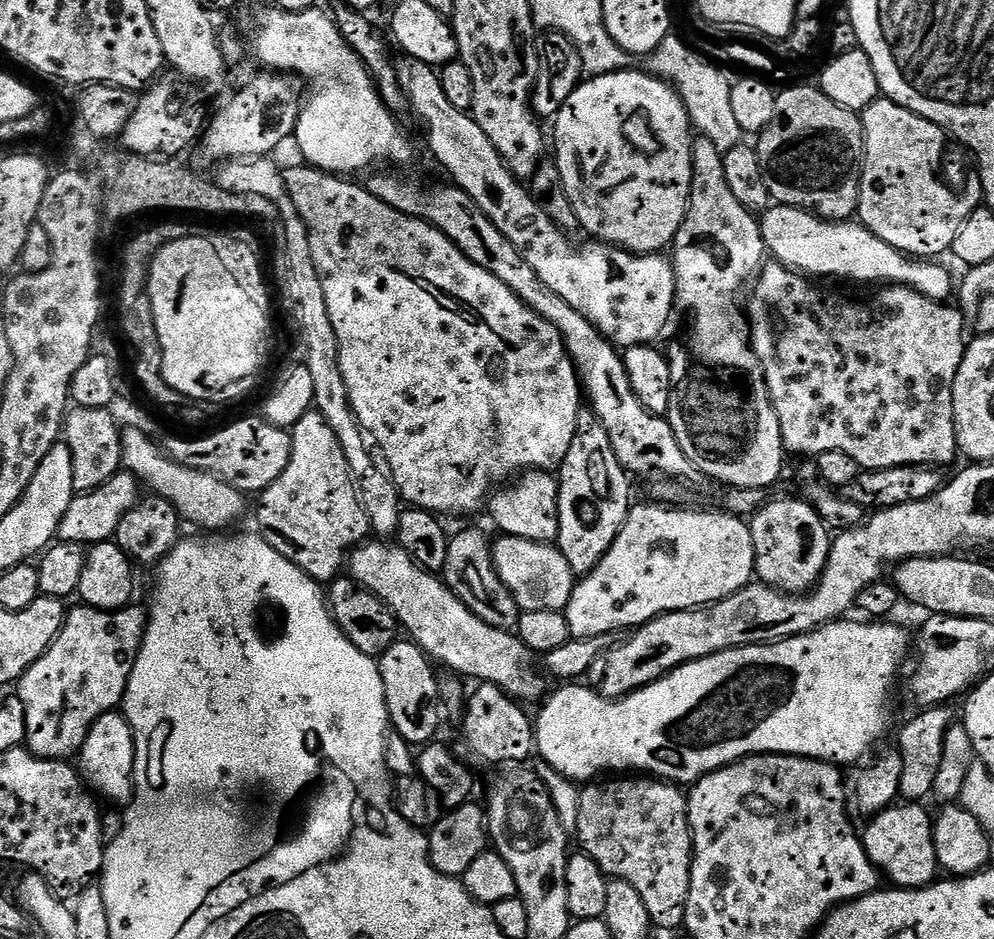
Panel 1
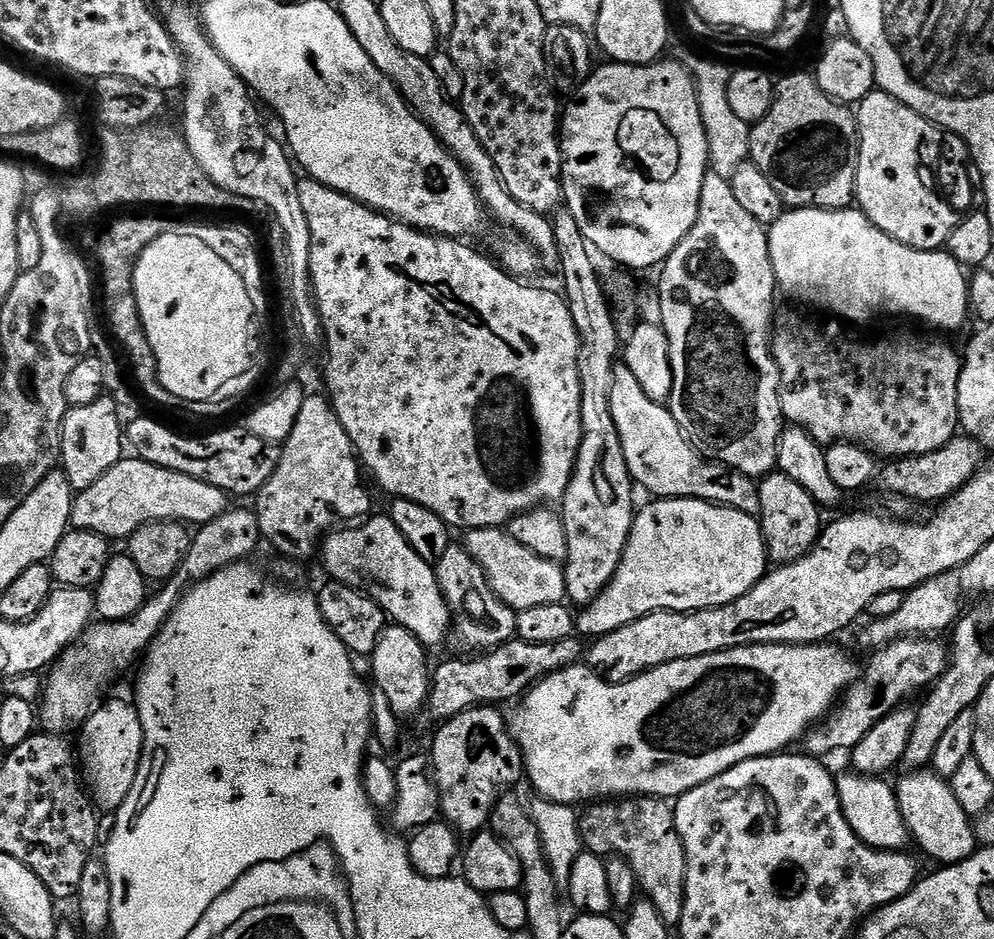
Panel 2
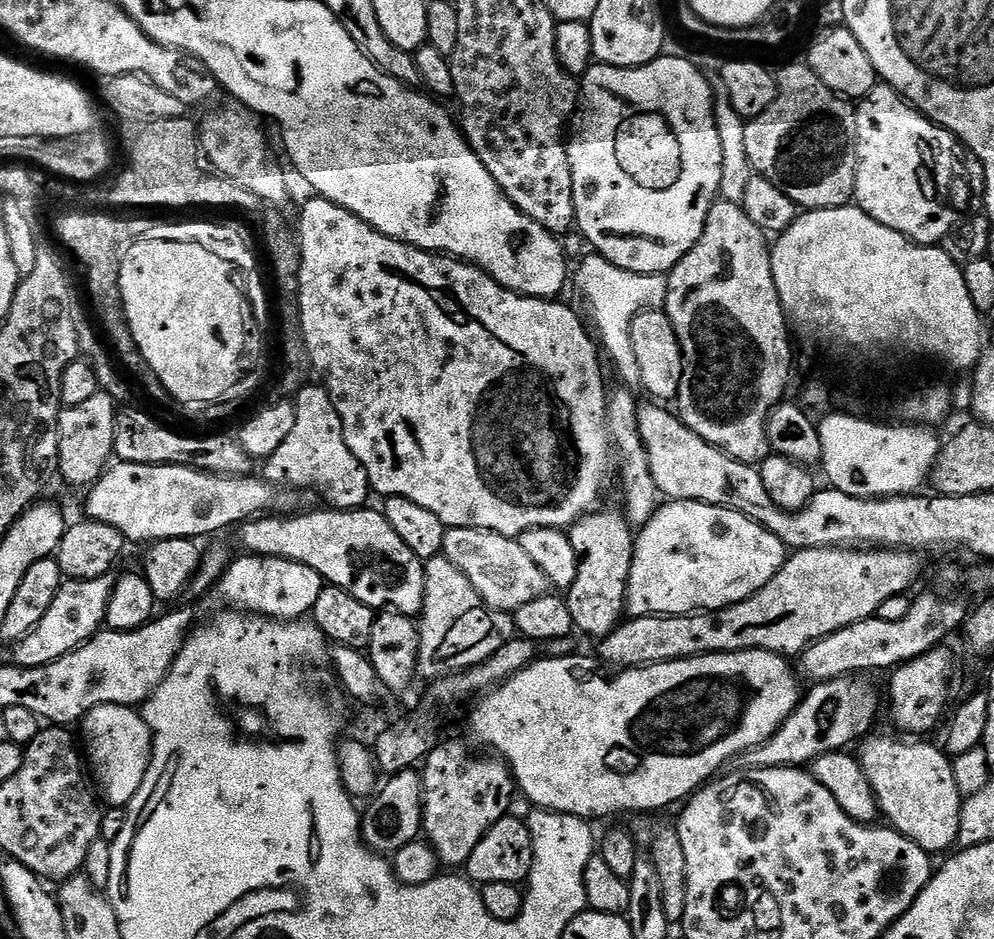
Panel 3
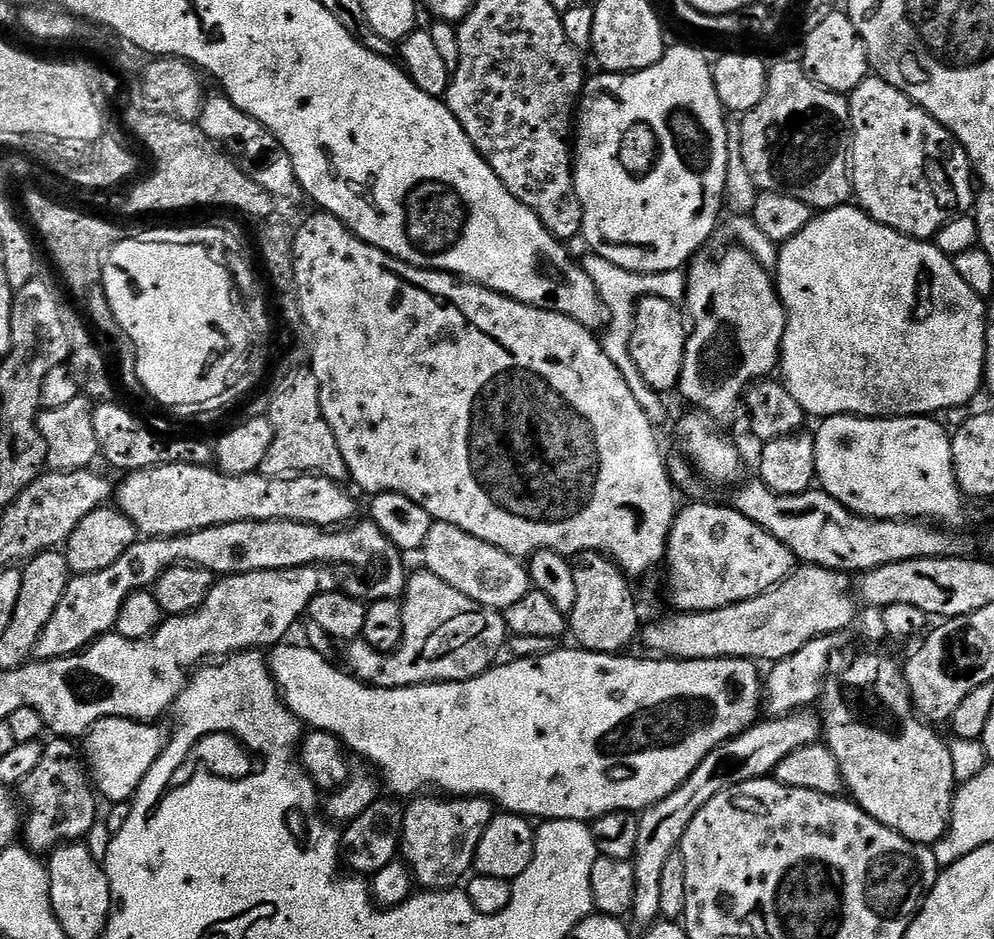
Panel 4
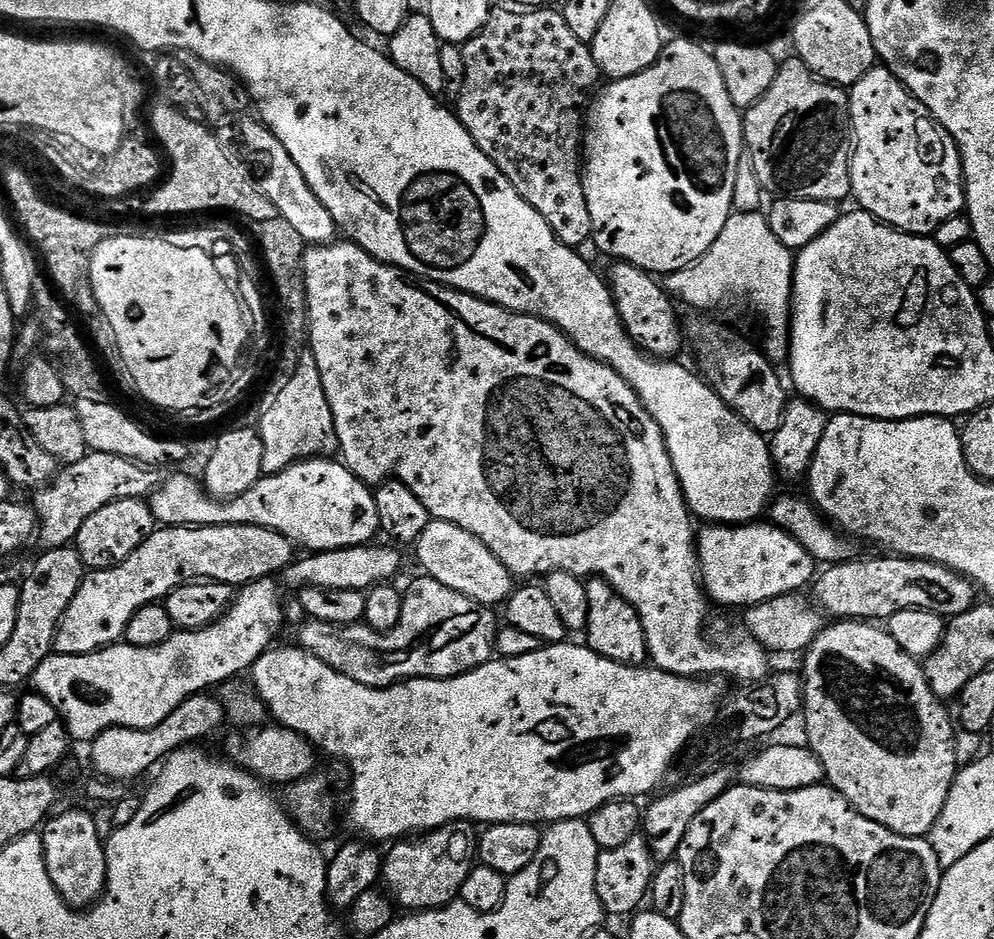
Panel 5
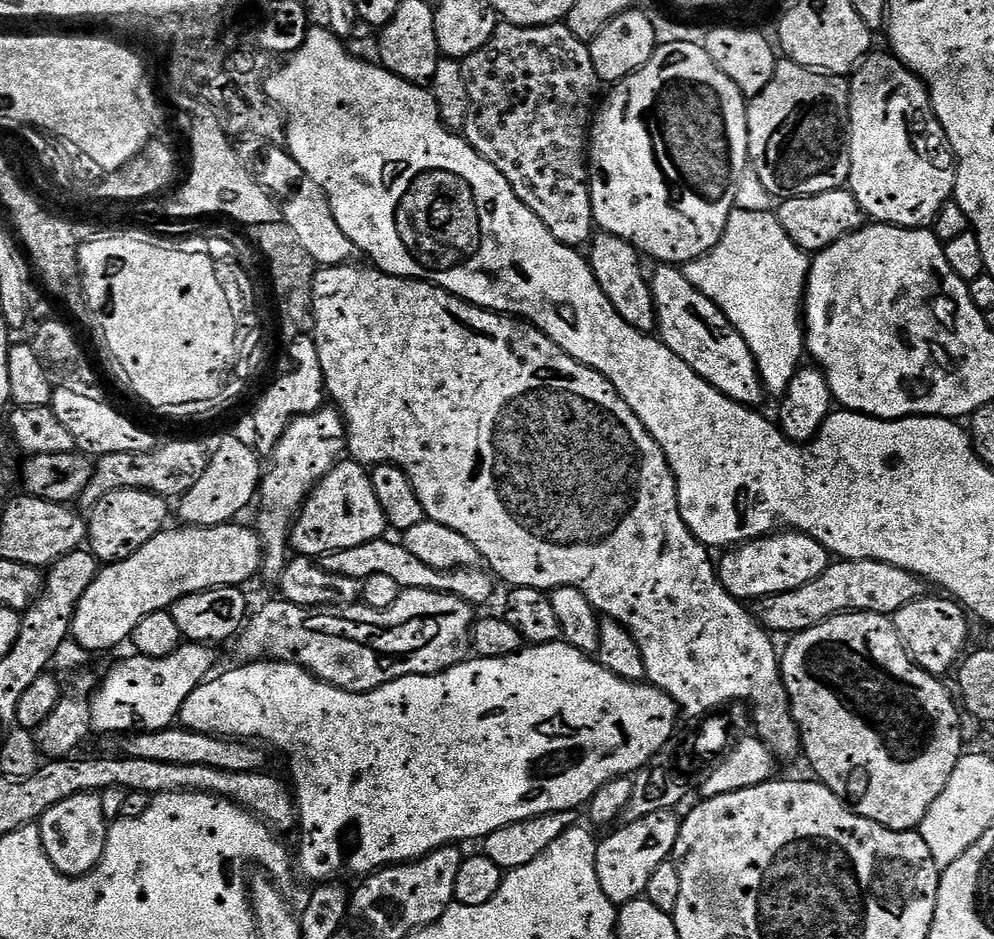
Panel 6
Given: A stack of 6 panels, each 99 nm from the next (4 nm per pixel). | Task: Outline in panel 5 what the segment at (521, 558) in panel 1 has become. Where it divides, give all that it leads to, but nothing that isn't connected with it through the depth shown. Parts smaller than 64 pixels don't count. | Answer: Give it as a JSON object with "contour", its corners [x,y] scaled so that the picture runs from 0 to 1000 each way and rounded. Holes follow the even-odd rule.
{"contour":[[[432,553],[429,564],[425,564],[418,577],[416,587],[430,612],[445,620],[445,624],[453,624],[453,628],[461,628],[461,633],[469,633],[469,637],[480,639],[488,645],[503,645],[515,633],[515,609],[509,607],[509,603],[505,603],[497,590],[493,590],[493,586],[480,571],[465,564],[465,560],[457,560],[448,554]]]}

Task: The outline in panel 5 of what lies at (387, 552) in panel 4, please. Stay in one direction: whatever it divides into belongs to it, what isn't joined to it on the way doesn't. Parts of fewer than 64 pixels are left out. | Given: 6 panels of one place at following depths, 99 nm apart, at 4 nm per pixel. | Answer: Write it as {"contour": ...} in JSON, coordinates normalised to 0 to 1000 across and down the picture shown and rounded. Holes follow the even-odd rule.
{"contour":[[[212,558],[210,562],[170,562],[158,561],[157,565],[123,599],[114,605],[86,612],[78,633],[74,633],[74,641],[66,645],[66,654],[60,660],[56,672],[55,693],[61,699],[81,699],[95,694],[98,690],[107,690],[118,685],[129,669],[131,658],[143,645],[164,640],[175,627],[184,622],[192,622],[198,616],[202,618],[218,618],[224,622],[244,624],[257,618],[269,618],[285,610],[295,600],[296,580],[287,571],[276,564],[268,564],[264,560],[247,560],[246,558]]]}

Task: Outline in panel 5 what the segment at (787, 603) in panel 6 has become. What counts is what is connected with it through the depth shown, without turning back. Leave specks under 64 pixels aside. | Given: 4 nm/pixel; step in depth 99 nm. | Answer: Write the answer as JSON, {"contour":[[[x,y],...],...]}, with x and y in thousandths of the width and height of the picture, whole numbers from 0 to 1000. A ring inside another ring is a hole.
{"contour":[[[889,590],[886,596],[848,596],[845,601],[830,604],[820,619],[819,639],[830,653],[846,660],[867,660],[870,662],[892,662],[903,650],[936,650],[945,656],[957,658],[976,650],[983,642],[984,627],[968,611],[935,596],[914,596],[900,590]]]}

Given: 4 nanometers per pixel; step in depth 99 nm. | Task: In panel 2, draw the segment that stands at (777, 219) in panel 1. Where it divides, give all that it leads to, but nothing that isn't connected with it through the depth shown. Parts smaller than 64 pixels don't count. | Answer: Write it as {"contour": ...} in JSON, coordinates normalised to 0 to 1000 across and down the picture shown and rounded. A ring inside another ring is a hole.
{"contour":[[[799,222],[790,225],[789,229],[783,232],[773,243],[773,261],[775,262],[775,279],[781,293],[781,300],[786,312],[794,311],[801,319],[814,324],[817,328],[826,328],[829,332],[838,332],[845,341],[854,341],[857,345],[873,345],[884,337],[914,337],[918,341],[927,341],[946,354],[957,354],[962,356],[966,349],[973,346],[976,341],[976,329],[974,327],[974,298],[971,286],[963,277],[955,275],[949,267],[929,268],[920,266],[899,253],[895,253],[879,236],[869,233],[868,226],[864,224],[834,224],[832,222]]]}

